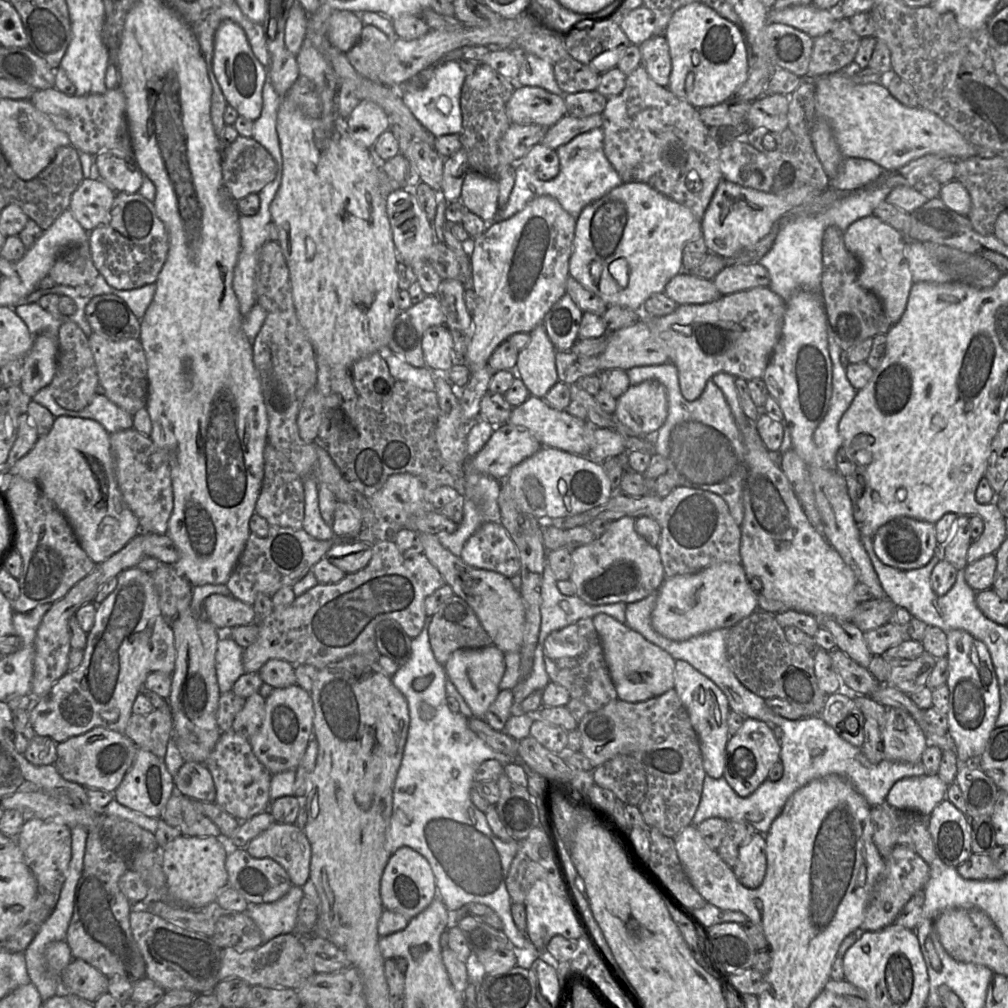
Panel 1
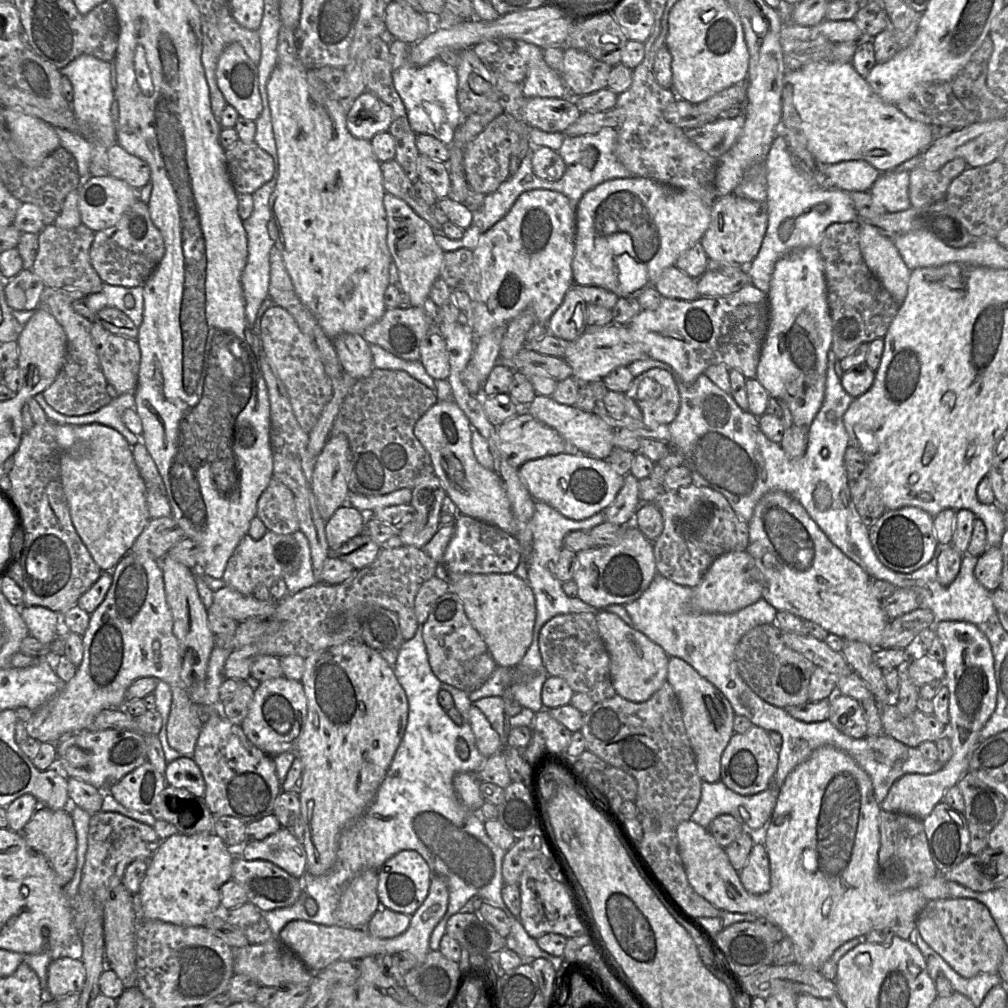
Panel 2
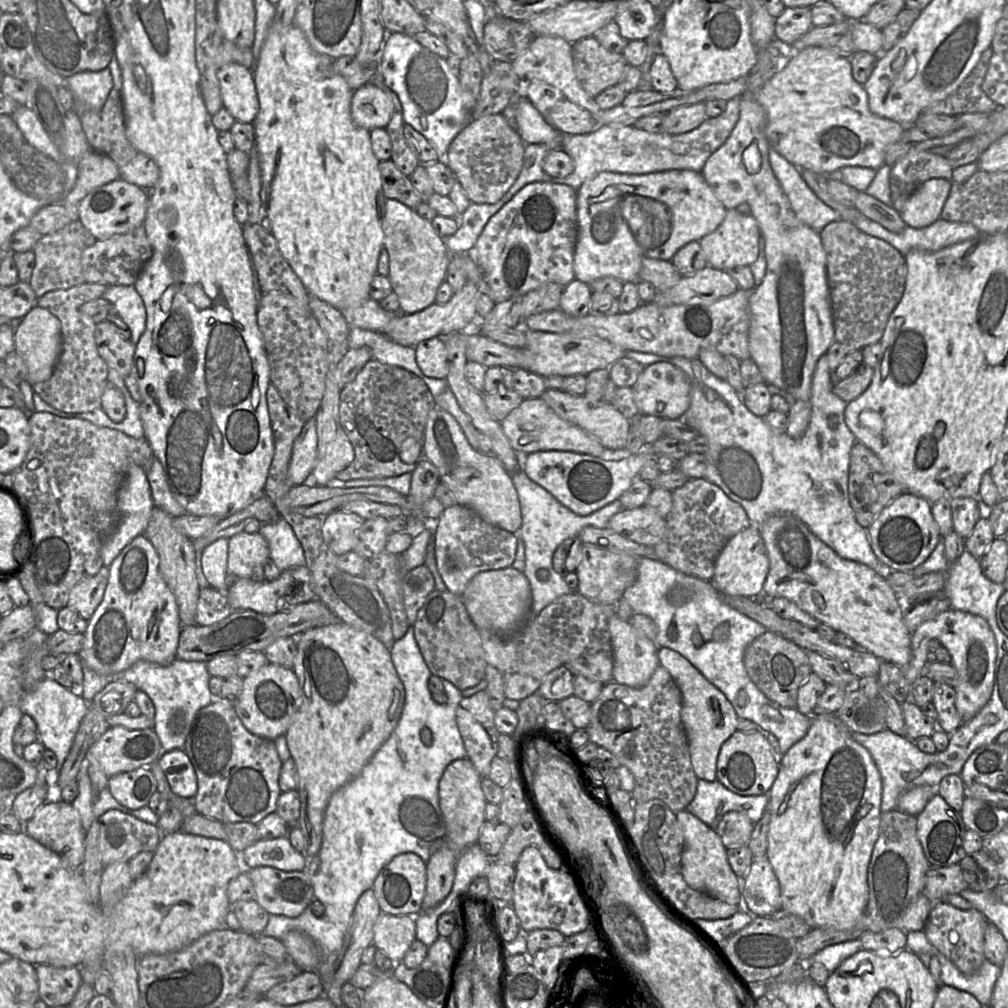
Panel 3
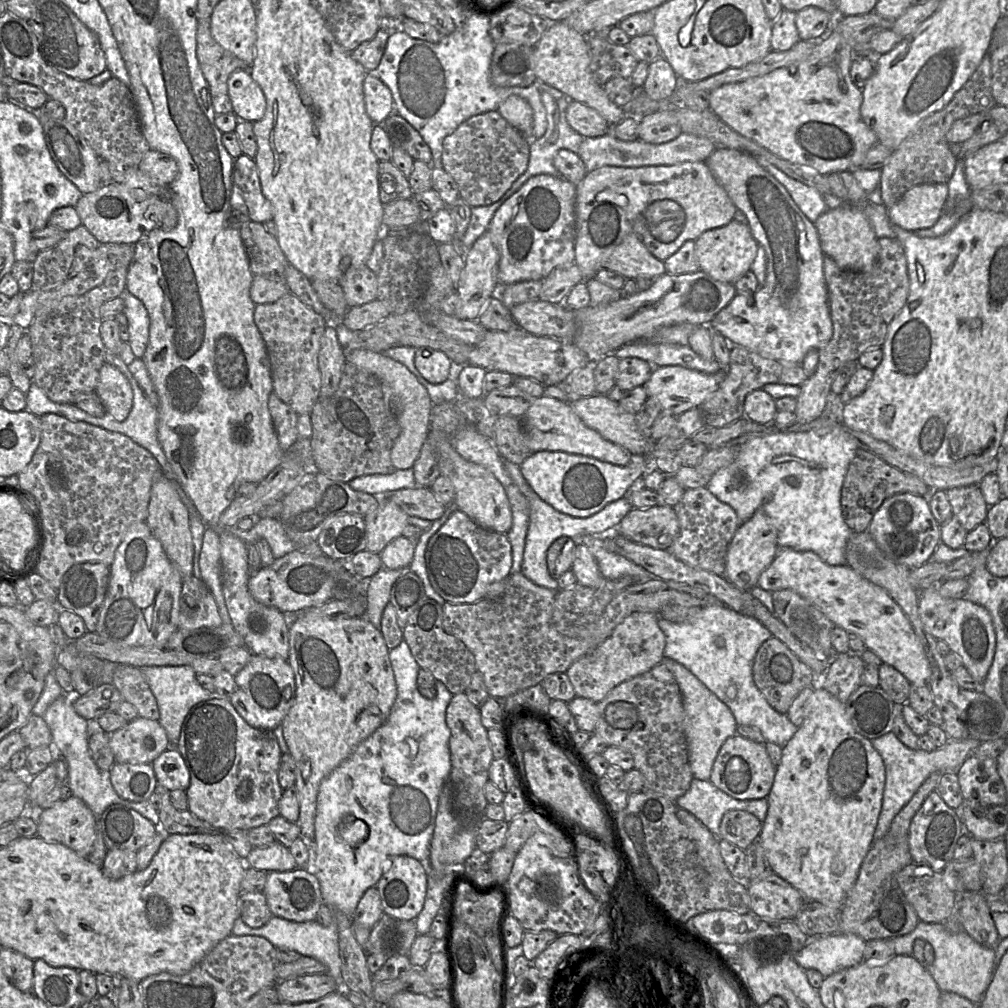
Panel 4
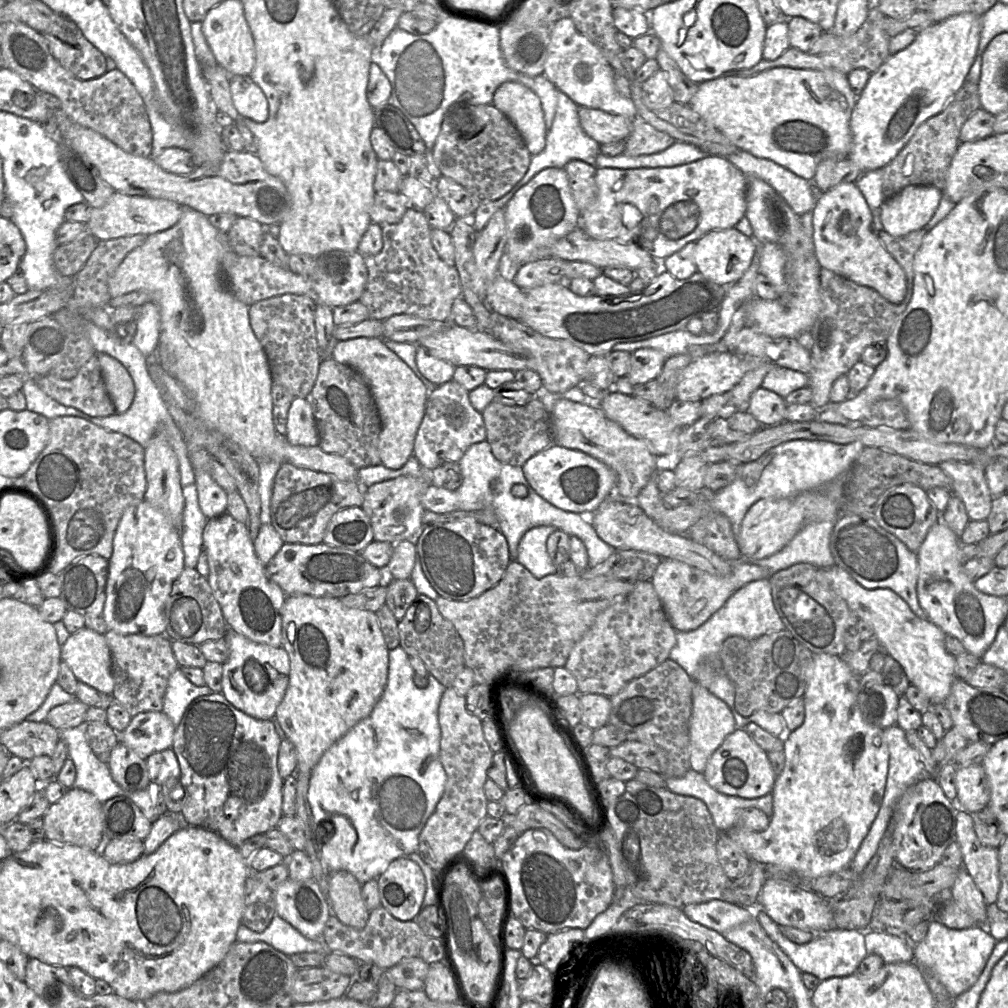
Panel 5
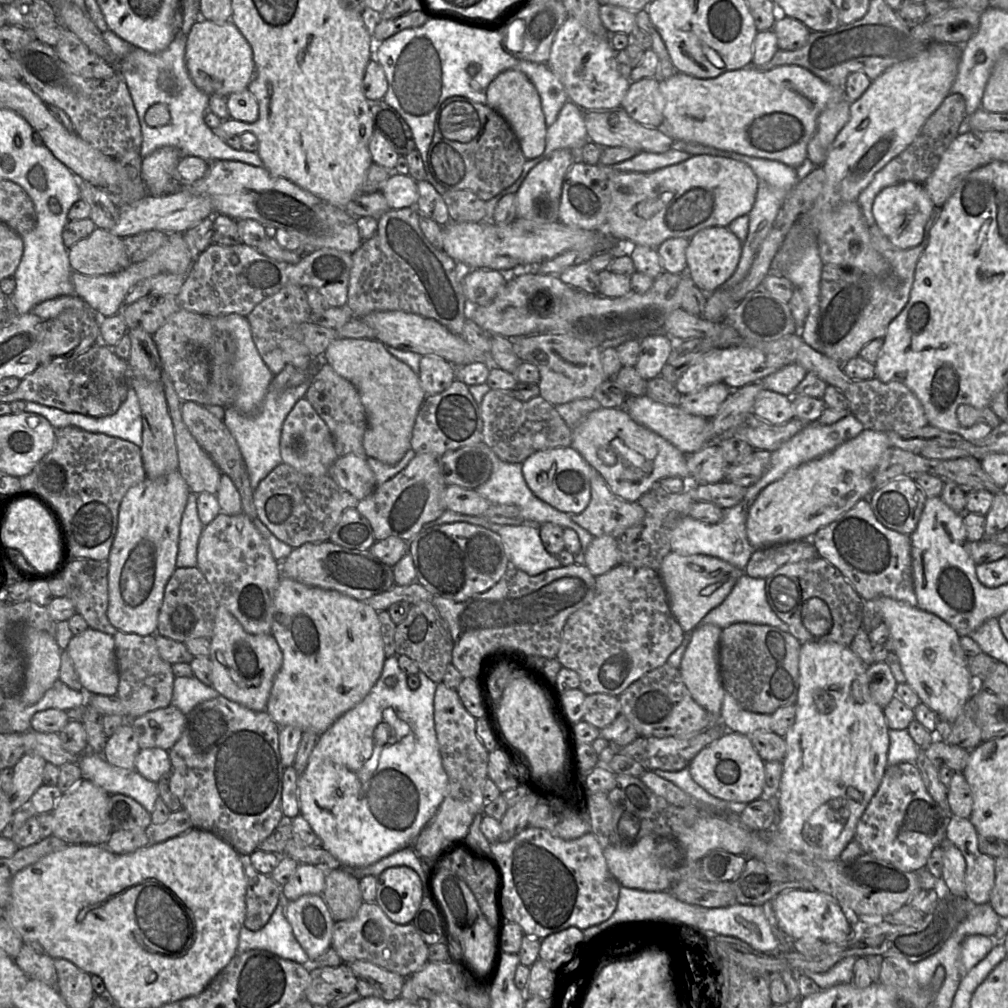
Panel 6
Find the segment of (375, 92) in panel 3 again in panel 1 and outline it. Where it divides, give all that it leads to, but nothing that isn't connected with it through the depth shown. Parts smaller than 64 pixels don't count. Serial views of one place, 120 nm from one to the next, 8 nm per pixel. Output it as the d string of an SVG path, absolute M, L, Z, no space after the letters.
M361 100L345 121L345 127L357 144L372 149L378 137L390 129L390 120L379 105Z

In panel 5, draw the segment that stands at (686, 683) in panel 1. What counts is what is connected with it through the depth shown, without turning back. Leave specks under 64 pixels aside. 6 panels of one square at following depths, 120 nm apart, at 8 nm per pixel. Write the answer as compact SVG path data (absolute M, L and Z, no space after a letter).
M693 680L692 714L689 720L691 769L703 773L710 756L736 728L733 713L728 705L714 696L708 688Z

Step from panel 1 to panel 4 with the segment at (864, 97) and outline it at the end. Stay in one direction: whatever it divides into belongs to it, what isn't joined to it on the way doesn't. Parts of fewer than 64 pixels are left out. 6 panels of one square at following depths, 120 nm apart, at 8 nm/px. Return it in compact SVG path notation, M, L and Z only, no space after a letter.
M830 29L822 39L816 42L816 46L812 53L801 62L778 68L763 76L749 78L742 82L725 84L712 90L709 92L709 109L735 132L753 140L755 143L784 160L812 168L821 175L853 171L861 166L865 154L878 143L876 134L864 123L860 115L860 106L863 100L862 89L859 89L852 82L850 77L850 65L854 57L855 55L852 48L845 38L837 30Z

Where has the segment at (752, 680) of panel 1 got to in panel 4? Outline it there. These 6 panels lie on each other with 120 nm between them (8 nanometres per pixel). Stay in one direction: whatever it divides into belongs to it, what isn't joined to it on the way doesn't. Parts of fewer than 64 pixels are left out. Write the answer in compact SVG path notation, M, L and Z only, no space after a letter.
M772 636L758 649L753 662L753 679L761 694L777 712L786 714L795 697L805 688L813 686L817 676L778 638Z

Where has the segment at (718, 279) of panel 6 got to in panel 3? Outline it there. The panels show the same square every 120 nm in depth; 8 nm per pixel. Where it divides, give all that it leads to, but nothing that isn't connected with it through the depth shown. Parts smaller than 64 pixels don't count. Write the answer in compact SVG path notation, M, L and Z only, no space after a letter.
M728 209L723 222L713 232L702 237L699 244L708 266L727 271L740 266L750 266L757 260L760 237L759 225L752 215L742 214L737 209Z

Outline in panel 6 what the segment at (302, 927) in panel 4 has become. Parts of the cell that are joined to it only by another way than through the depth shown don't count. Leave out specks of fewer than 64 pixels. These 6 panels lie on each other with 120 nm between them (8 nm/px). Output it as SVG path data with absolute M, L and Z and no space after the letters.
M281 894L269 921L260 930L252 931L245 925L241 928L237 953L261 949L302 965L310 965L308 955L295 938L292 927L285 917L287 902Z

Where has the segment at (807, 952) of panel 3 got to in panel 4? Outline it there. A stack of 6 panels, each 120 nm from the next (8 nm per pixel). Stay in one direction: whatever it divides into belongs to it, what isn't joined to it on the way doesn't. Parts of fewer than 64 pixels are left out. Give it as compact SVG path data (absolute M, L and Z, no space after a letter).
M887 832L882 838L874 841L862 862L853 887L848 892L840 908L839 933L854 934L865 941L869 941L875 939L890 939L912 932L920 922L920 919L914 908L907 901L896 878L897 874L912 862L913 859L909 851L907 836L897 838Z

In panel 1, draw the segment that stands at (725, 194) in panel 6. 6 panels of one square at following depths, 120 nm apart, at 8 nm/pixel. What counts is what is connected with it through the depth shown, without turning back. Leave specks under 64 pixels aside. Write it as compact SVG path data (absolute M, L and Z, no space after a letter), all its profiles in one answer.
M623 182L606 195L586 205L577 218L572 254L569 261L569 275L583 287L600 297L608 306L618 305L642 312L644 302L654 293L664 292L666 284L682 271L682 256L685 245L702 236L701 220L698 220L690 209L675 202L651 186L642 182Z

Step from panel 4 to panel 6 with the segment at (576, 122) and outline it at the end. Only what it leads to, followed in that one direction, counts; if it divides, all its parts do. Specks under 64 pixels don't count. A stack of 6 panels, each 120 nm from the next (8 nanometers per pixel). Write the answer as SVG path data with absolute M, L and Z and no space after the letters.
M621 107L585 111L584 121L589 140L603 147L626 147L637 152L651 153L663 153L674 147L673 138L663 128L643 125L632 119Z

